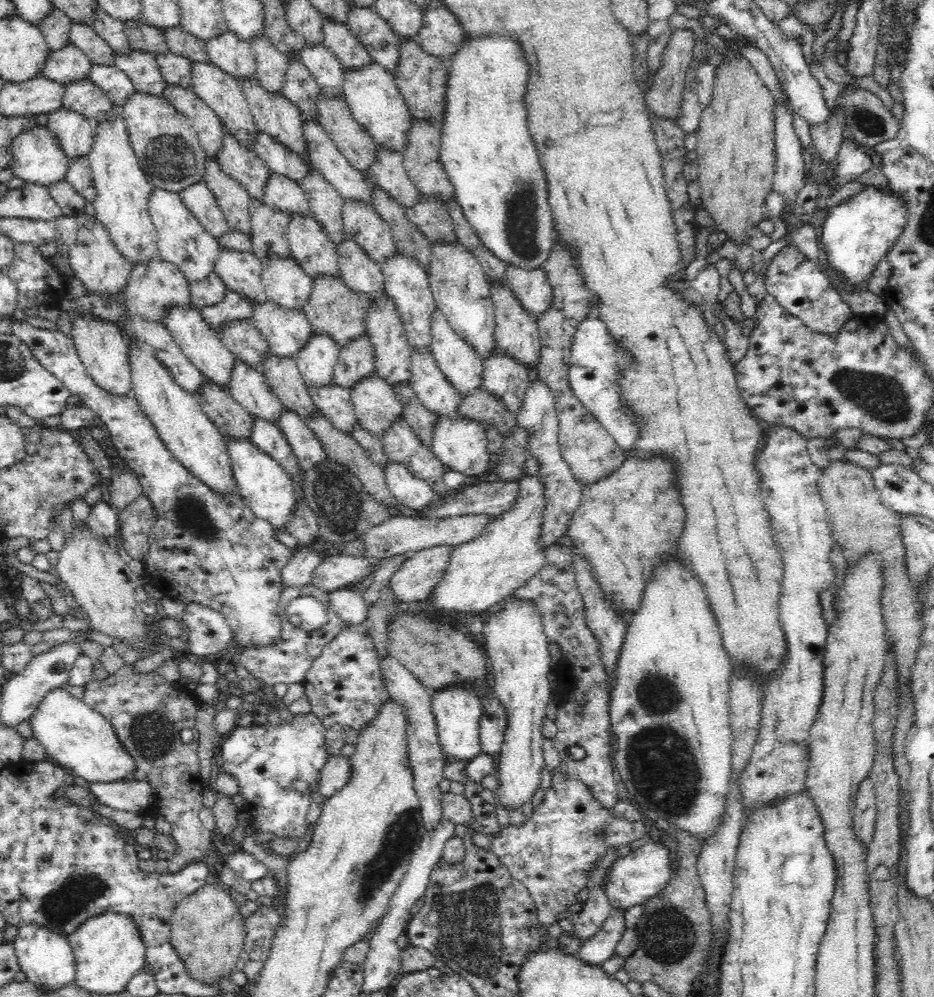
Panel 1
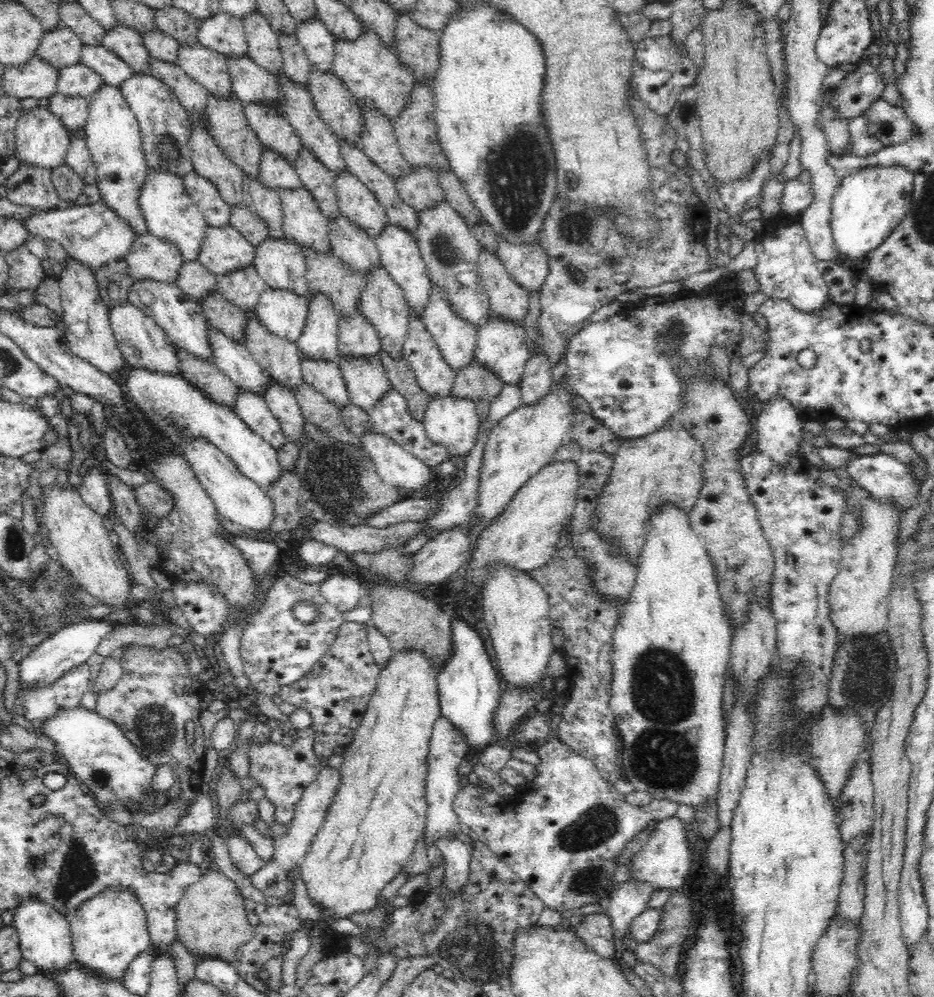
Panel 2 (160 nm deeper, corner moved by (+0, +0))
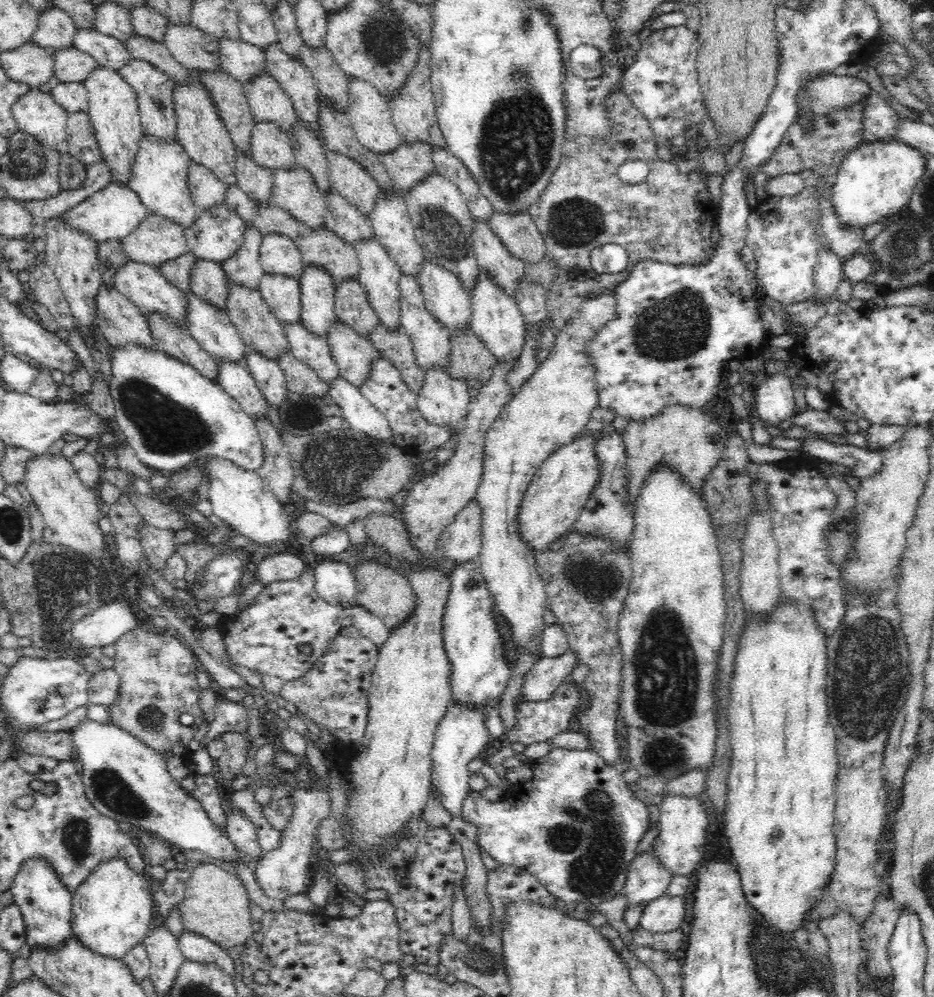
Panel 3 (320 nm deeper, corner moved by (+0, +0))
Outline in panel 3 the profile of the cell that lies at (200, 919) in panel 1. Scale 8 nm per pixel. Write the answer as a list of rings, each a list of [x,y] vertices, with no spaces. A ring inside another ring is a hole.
[[[213,863],[193,864],[185,895],[178,905],[183,927],[206,937],[218,946],[228,949],[247,941],[254,932],[250,915],[250,899],[246,887],[234,874]]]

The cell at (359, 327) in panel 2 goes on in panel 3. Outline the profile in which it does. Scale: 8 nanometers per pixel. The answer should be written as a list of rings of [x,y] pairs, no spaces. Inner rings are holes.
[[[358,279],[345,280],[337,286],[335,312],[338,322],[347,324],[366,337],[380,323],[374,308],[368,302],[366,289]]]

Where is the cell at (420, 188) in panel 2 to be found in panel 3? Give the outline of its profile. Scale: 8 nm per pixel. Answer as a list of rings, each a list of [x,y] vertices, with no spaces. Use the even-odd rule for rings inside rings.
[[[404,143],[392,152],[378,153],[377,157],[384,164],[394,186],[402,194],[422,182],[428,174],[436,172],[432,158],[432,146],[428,143]]]

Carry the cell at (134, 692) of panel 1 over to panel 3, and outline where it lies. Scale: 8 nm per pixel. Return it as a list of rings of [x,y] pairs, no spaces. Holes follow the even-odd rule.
[[[144,624],[129,630],[124,636],[118,638],[115,646],[116,655],[113,668],[119,674],[120,688],[118,688],[118,698],[114,700],[114,704],[108,706],[108,713],[110,713],[113,724],[129,732],[160,754],[171,750],[172,755],[190,757],[186,745],[201,734],[200,726],[205,720],[203,710],[199,705],[202,690],[196,681],[197,661],[192,650],[174,631],[157,633]],[[184,712],[194,716],[193,725],[184,726],[180,723],[180,715]]]

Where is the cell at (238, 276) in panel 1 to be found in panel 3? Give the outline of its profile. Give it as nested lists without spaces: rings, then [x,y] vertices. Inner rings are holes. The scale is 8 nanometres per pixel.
[[[226,202],[200,211],[193,225],[184,229],[189,252],[223,263],[241,246],[246,223]]]

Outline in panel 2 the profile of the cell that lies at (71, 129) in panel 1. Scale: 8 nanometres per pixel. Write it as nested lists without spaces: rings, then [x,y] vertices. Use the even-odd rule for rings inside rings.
[[[58,92],[49,99],[50,104],[48,104],[47,108],[61,119],[64,127],[69,132],[69,136],[72,136],[74,131],[83,130],[89,116],[87,100],[78,96],[74,98],[63,96],[58,94]]]

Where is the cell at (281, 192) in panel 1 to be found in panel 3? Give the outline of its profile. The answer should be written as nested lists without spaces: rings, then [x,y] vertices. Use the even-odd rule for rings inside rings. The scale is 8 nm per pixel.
[[[258,122],[252,129],[249,154],[254,162],[271,172],[296,168],[289,134],[274,122]]]

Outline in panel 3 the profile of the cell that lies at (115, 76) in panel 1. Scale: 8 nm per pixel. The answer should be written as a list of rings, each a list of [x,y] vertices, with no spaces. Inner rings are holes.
[[[77,28],[73,46],[82,53],[90,53],[97,61],[97,65],[110,68],[115,72],[118,72],[122,66],[126,66],[132,60],[125,44],[122,44],[116,38],[102,34],[96,29],[83,30]]]

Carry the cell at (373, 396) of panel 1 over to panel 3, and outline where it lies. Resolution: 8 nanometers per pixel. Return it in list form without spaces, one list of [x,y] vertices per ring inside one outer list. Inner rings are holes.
[[[336,320],[326,339],[331,355],[339,366],[339,374],[361,390],[368,378],[372,362],[379,357],[371,338],[358,334],[347,324]]]

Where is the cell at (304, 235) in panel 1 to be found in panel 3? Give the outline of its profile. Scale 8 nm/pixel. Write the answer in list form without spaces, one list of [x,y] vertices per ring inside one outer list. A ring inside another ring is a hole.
[[[303,166],[290,170],[274,170],[272,203],[292,215],[292,218],[306,224],[312,231],[325,224],[326,203],[319,192],[312,174]]]

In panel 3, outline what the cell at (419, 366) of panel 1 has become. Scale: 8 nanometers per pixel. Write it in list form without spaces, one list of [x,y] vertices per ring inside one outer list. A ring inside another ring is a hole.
[[[401,274],[399,278],[399,289],[401,294],[400,308],[400,324],[402,330],[408,333],[408,337],[412,339],[412,347],[414,347],[414,355],[416,355],[416,363],[426,370],[431,366],[442,367],[447,371],[449,367],[450,354],[450,333],[448,329],[434,318],[426,309],[424,295],[419,285],[418,279],[412,275]]]

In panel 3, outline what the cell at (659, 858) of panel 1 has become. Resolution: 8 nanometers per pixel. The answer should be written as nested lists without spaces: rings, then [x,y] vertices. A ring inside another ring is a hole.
[[[663,794],[659,810],[659,834],[650,851],[674,875],[695,875],[706,848],[706,828],[712,822],[708,802],[696,795],[684,797],[684,795]]]

